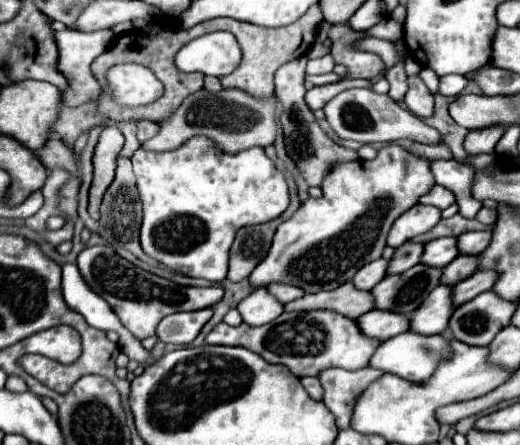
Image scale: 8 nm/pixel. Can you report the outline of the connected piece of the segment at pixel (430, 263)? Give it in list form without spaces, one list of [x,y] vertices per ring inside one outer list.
[[[441,237],[435,241],[425,243],[421,263],[427,263],[427,267],[445,267],[457,257],[457,245],[455,237]]]

